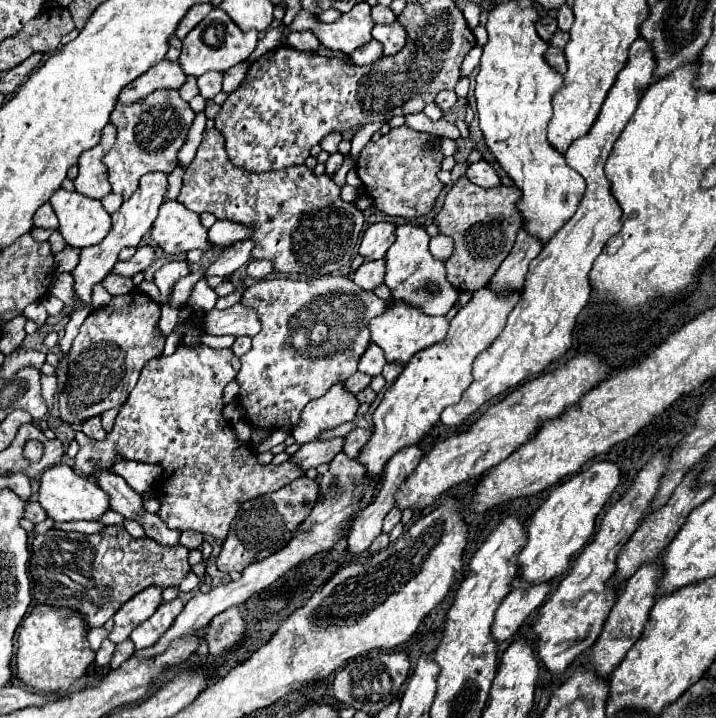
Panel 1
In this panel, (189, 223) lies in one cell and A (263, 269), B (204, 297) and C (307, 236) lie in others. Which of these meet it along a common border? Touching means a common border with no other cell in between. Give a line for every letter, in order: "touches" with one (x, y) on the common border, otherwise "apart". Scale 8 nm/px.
A: apart
B: apart
C: touches (186, 206)

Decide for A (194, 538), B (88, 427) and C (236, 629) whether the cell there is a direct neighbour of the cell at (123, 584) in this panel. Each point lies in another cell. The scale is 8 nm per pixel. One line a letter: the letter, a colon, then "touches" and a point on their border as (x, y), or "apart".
A: touches (185, 546)
B: apart
C: apart

